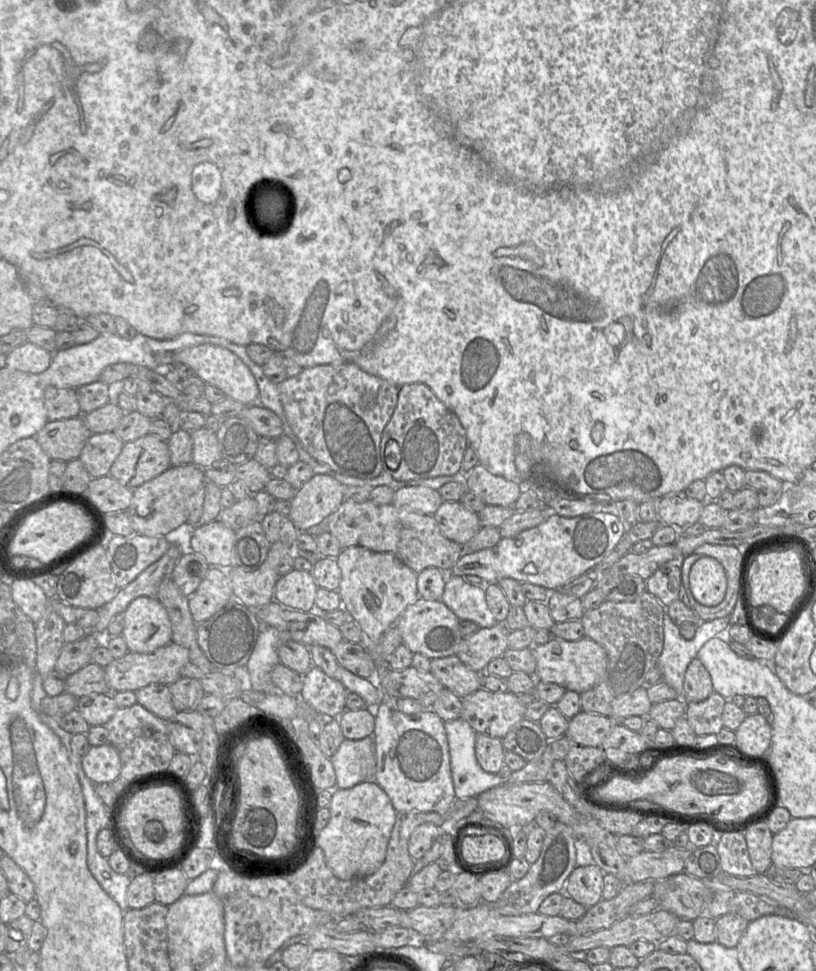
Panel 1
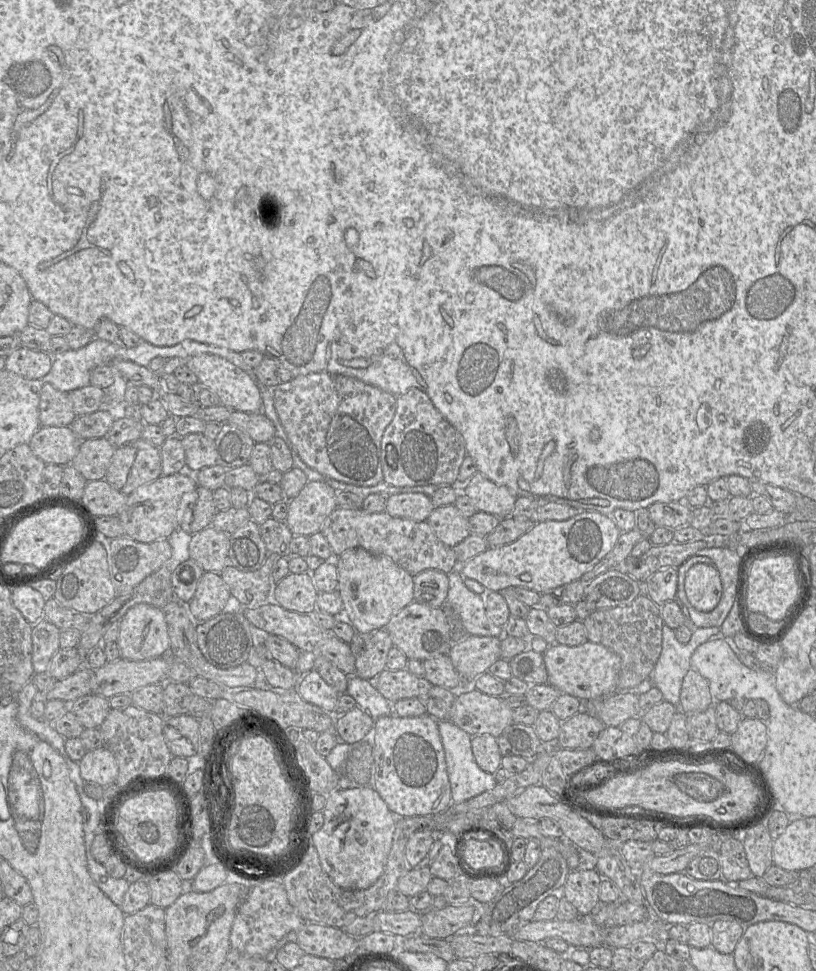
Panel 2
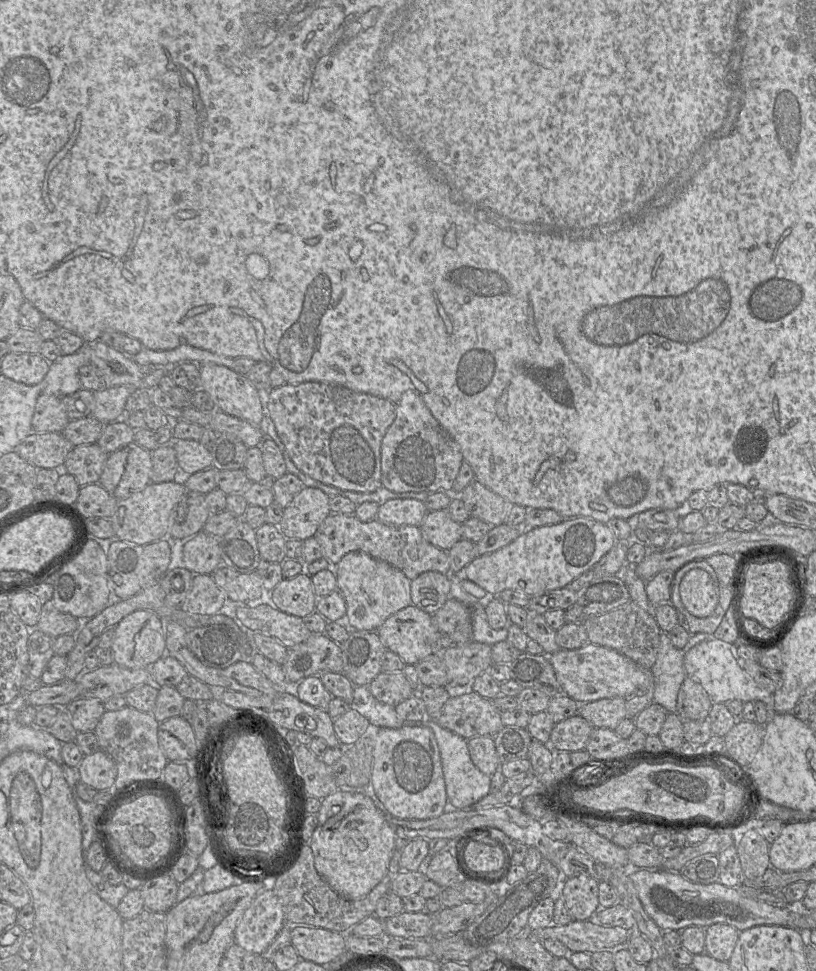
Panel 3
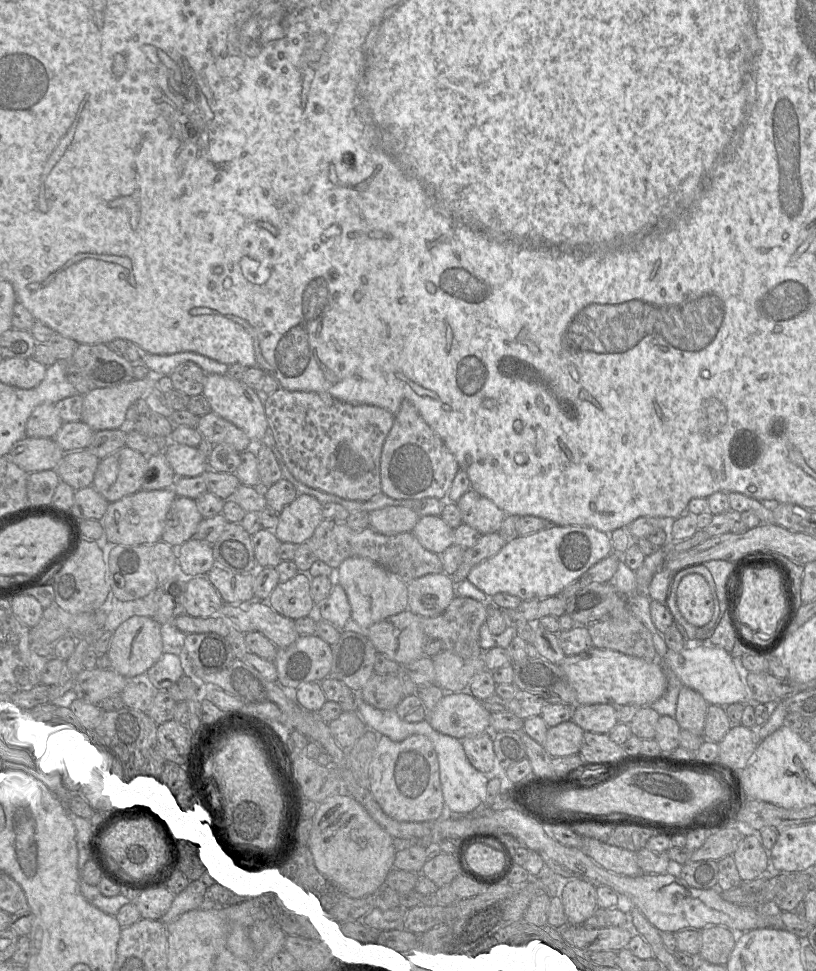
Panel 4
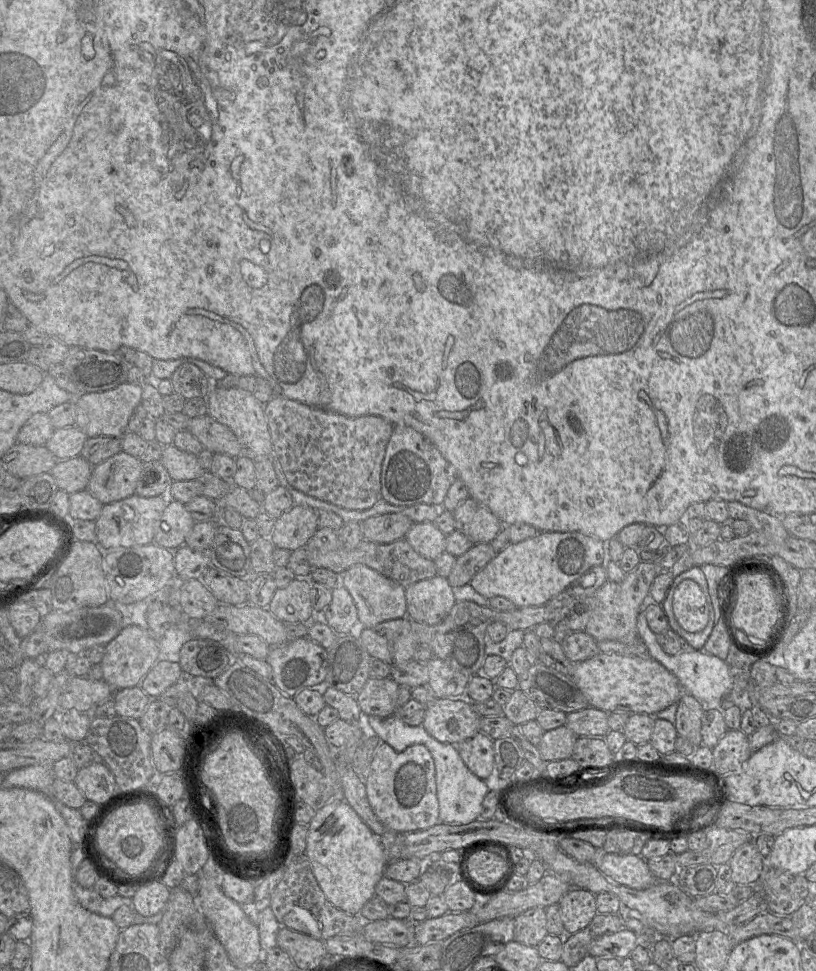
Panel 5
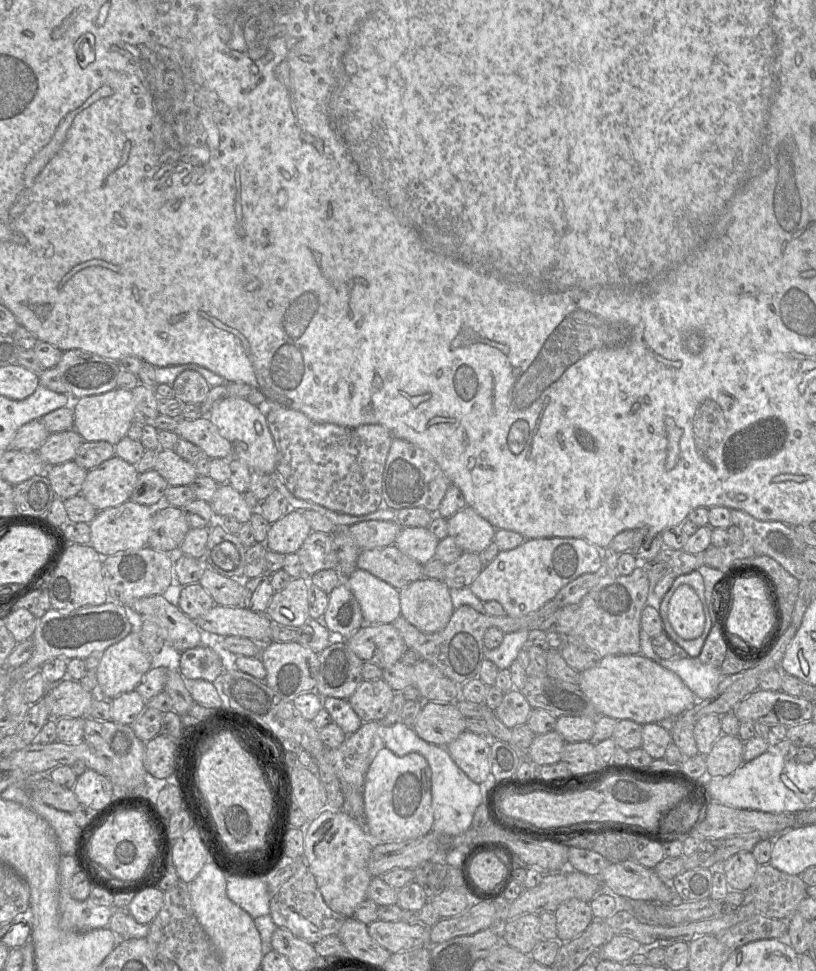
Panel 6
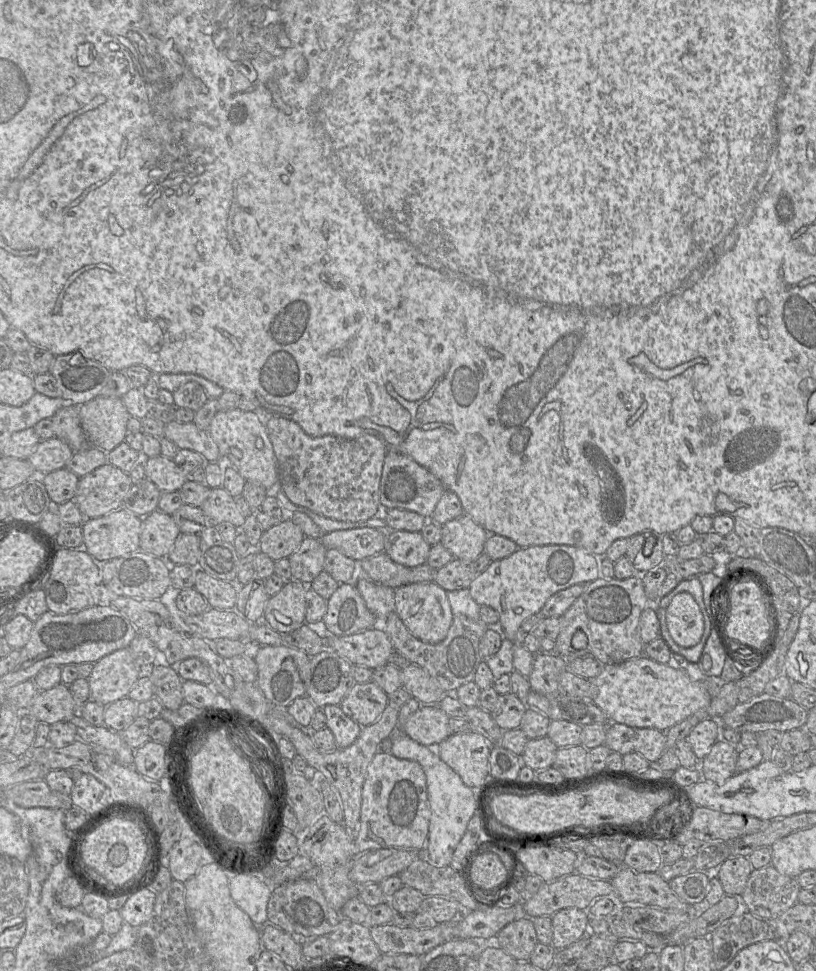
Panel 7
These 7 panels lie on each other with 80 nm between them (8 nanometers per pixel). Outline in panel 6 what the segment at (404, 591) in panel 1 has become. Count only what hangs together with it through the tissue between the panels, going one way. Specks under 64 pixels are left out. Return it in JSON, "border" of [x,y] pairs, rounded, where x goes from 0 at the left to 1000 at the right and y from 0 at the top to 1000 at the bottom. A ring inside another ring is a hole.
{"border":[[[440,585],[420,598],[441,623],[446,643],[477,643],[491,633],[489,608],[478,601]]]}

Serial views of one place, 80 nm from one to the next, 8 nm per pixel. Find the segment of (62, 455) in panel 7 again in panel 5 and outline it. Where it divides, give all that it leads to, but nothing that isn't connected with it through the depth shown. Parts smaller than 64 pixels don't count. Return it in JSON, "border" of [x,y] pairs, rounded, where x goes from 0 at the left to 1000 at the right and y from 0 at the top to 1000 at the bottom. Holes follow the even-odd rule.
{"border":[[[93,438],[67,442],[55,459],[71,473],[81,474],[99,468],[108,452]]]}

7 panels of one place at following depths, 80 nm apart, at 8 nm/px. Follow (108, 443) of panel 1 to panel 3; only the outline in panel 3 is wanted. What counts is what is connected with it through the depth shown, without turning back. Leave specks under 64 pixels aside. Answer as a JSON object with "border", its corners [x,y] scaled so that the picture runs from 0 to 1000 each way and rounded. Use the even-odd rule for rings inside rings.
{"border":[[[119,456],[92,459],[83,467],[76,485],[88,489],[98,502],[120,497],[132,470]]]}

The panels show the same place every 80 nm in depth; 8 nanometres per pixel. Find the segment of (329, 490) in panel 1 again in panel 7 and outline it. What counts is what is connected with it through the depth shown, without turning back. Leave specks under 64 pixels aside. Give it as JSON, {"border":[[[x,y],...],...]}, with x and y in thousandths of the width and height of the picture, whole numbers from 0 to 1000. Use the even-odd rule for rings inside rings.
{"border":[[[349,535],[322,548],[315,566],[337,579],[359,571],[374,553],[365,541]]]}

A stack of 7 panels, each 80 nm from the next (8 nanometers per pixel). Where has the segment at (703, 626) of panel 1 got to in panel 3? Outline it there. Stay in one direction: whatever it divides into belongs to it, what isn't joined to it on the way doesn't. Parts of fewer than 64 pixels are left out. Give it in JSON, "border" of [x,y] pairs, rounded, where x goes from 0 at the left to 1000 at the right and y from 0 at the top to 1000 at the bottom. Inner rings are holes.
{"border":[[[810,650],[805,679],[798,692],[800,695],[799,720],[820,734],[828,734],[832,710],[841,698],[838,676],[854,663],[876,658],[874,653],[847,653],[837,668],[828,667],[817,652]]]}

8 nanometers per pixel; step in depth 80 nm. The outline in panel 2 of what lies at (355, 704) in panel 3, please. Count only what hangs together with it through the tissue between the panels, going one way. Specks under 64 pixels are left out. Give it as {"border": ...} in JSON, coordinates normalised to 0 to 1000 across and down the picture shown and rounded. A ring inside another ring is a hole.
{"border":[[[436,695],[428,696],[424,713],[434,719],[438,727],[451,734],[460,743],[482,735],[477,724],[458,706],[458,702]]]}

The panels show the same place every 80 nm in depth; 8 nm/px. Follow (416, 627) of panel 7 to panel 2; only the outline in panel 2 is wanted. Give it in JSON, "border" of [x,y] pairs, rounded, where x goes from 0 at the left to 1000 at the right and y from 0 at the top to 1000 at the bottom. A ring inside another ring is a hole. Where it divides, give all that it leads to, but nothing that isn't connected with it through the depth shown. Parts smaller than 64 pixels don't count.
{"border":[[[523,586],[507,593],[507,619],[529,626],[543,626],[550,608],[549,592]]]}

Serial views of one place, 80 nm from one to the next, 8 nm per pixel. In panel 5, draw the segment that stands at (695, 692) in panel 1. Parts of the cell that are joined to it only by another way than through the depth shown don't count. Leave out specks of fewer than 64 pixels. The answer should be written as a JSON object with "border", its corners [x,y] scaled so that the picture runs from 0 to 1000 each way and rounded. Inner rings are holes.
{"border":[[[838,713],[830,725],[826,748],[831,758],[842,761],[850,768],[858,768],[863,726]]]}

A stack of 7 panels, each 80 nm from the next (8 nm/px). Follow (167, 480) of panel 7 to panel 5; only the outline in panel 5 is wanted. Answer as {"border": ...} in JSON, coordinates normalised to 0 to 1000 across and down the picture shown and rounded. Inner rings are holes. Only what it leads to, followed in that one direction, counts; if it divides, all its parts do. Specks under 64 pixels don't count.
{"border":[[[213,458],[200,461],[196,475],[206,485],[211,495],[241,494],[251,486],[240,469],[225,465]]]}

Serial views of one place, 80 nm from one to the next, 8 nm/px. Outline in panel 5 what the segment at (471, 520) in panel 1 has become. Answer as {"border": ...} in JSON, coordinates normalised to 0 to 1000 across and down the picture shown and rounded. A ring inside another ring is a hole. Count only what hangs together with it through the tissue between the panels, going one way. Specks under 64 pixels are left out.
{"border":[[[531,538],[506,539],[495,553],[517,574],[533,577],[545,567],[547,552]]]}

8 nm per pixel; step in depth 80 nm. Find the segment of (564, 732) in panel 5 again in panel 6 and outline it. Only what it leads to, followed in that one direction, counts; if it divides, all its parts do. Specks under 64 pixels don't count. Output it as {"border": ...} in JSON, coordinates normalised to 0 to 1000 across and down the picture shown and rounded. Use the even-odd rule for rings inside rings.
{"border":[[[680,752],[657,757],[645,772],[645,782],[658,791],[665,788],[680,787],[688,784],[692,766],[694,763]]]}

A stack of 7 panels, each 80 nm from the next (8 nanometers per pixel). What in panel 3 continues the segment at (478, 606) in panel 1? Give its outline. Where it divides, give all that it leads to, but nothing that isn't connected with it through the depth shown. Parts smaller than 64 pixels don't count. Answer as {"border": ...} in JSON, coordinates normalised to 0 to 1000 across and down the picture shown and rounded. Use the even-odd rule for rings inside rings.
{"border":[[[551,591],[551,615],[571,622],[578,630],[580,659],[600,665],[621,659],[623,648],[604,648],[597,637],[594,619],[571,610],[565,604],[566,591]]]}

